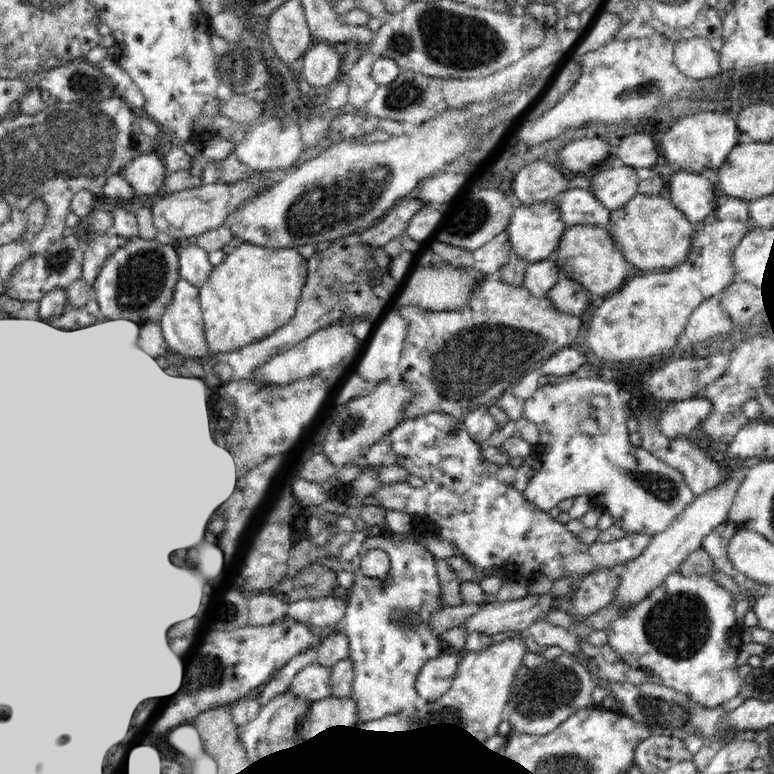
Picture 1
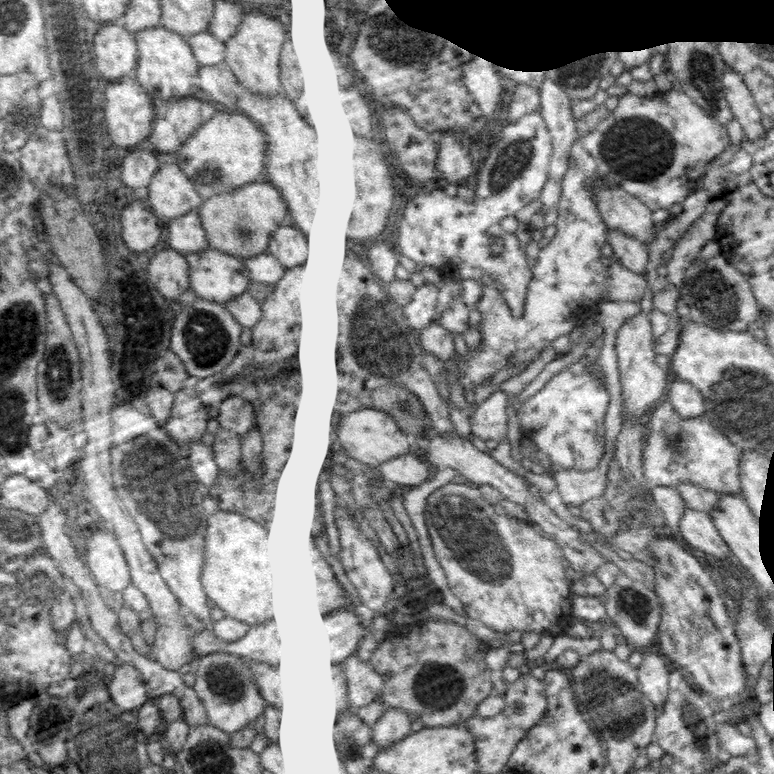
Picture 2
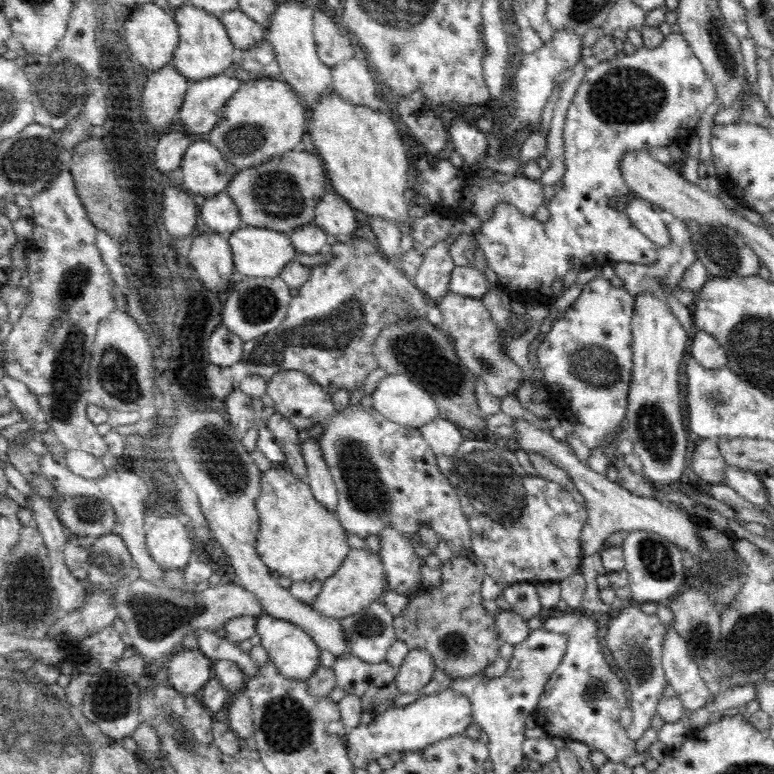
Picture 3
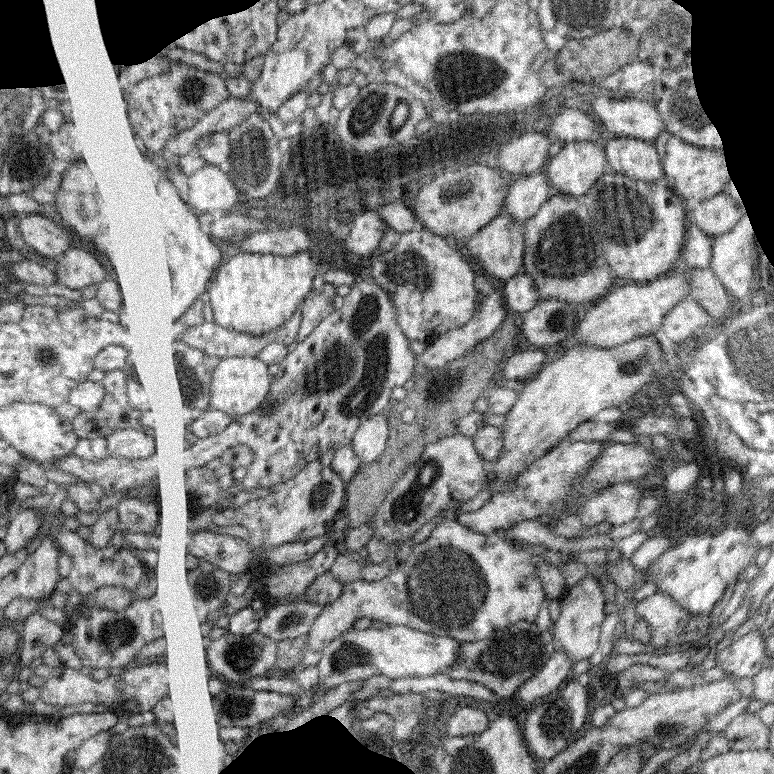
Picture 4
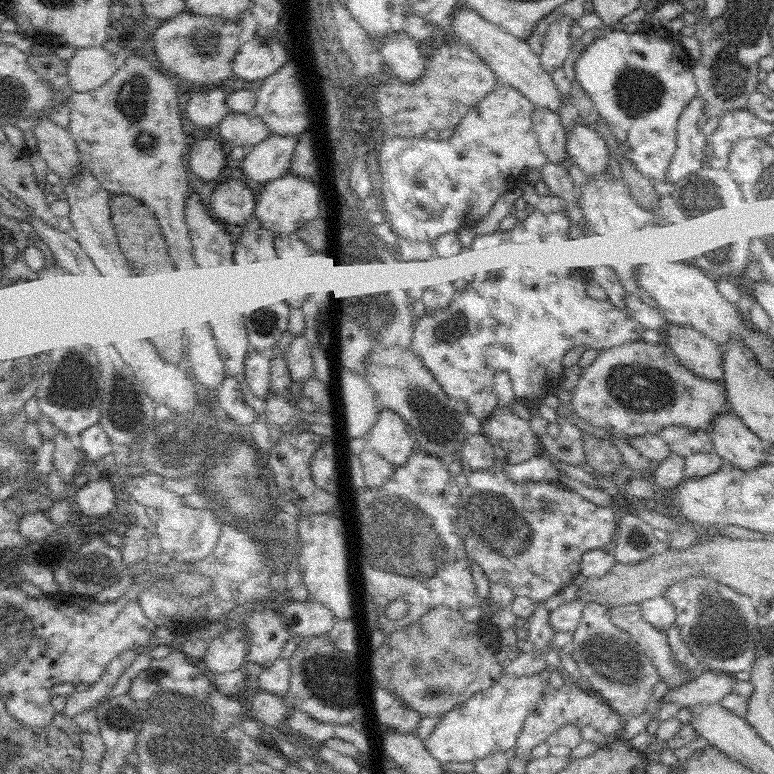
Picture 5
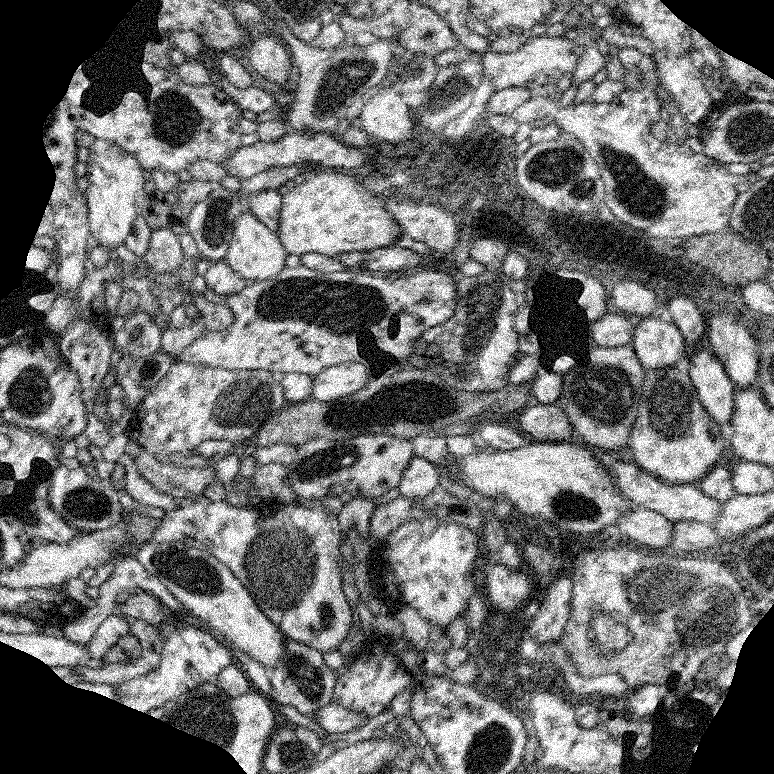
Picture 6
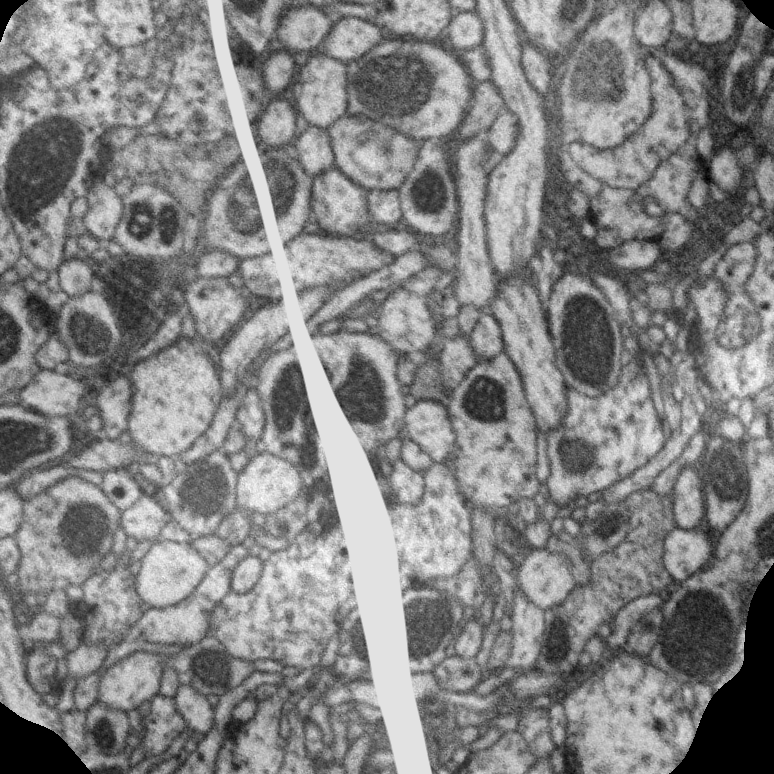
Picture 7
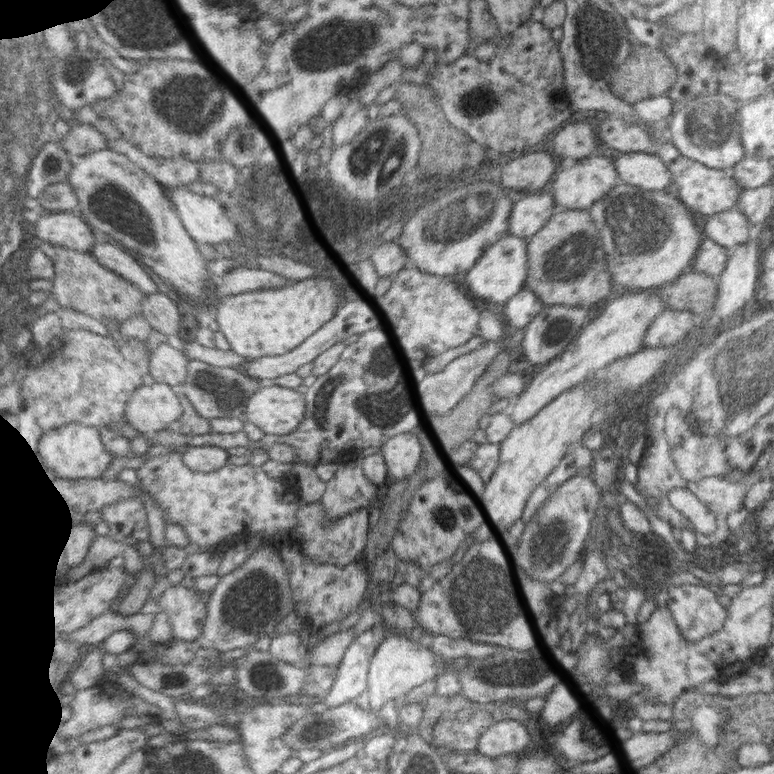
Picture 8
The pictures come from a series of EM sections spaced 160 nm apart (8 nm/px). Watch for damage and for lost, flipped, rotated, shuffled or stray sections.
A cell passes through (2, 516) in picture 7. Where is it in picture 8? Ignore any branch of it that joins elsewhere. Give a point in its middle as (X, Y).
(67, 231)

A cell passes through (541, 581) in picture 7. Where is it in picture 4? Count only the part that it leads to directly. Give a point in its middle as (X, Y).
(395, 652)

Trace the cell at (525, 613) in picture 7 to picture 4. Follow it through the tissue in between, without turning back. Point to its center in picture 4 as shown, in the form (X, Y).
(461, 586)

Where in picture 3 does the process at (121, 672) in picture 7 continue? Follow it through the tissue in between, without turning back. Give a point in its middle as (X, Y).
(444, 715)

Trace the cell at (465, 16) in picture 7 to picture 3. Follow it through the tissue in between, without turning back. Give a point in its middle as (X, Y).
(247, 34)

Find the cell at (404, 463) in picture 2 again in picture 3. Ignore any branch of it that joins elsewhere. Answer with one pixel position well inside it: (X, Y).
(445, 438)

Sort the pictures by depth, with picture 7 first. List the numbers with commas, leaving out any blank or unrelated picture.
7, 8, 4, 6, 3, 2, 1, 5

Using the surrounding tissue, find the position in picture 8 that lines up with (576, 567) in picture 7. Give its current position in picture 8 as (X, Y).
(416, 675)

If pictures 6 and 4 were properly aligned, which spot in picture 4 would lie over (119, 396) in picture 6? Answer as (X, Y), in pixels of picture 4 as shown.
(204, 569)

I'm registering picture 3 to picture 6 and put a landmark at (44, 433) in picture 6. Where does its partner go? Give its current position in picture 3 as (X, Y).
(616, 641)

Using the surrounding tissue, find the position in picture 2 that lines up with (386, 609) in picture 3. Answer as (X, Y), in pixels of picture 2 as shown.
(366, 647)

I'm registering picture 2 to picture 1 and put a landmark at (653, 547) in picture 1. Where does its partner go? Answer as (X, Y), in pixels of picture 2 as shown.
(567, 173)

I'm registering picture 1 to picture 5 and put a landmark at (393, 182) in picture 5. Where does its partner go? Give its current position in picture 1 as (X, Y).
(580, 392)

